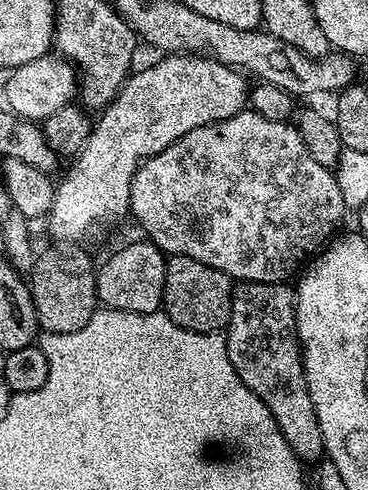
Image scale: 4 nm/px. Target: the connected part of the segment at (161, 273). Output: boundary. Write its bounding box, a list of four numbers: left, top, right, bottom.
[96,237,167,315]

